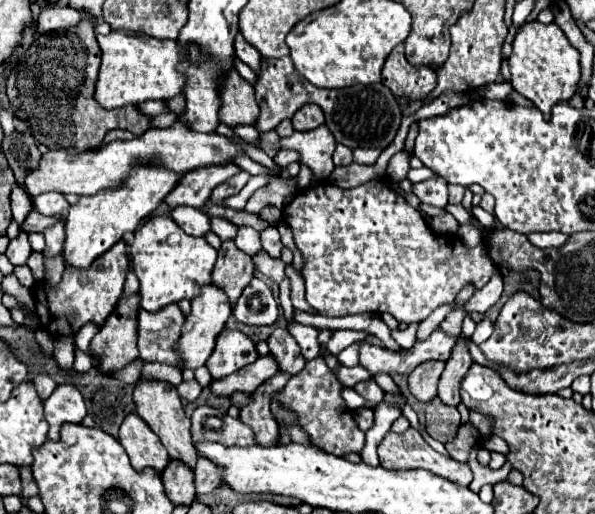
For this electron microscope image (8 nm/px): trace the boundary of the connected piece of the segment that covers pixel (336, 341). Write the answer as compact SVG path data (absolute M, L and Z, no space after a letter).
M335 330L333 336L331 336L331 340L319 346L319 356L325 358L327 352L335 356L335 354L339 354L343 348L347 348L349 344L353 344L353 342L357 342L357 340L363 342L367 336L369 336L369 332L361 332L361 330Z

